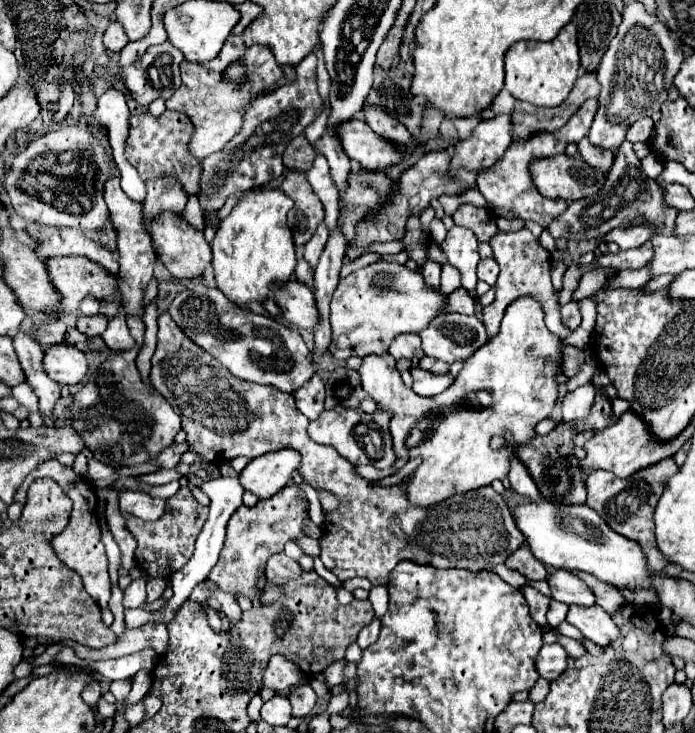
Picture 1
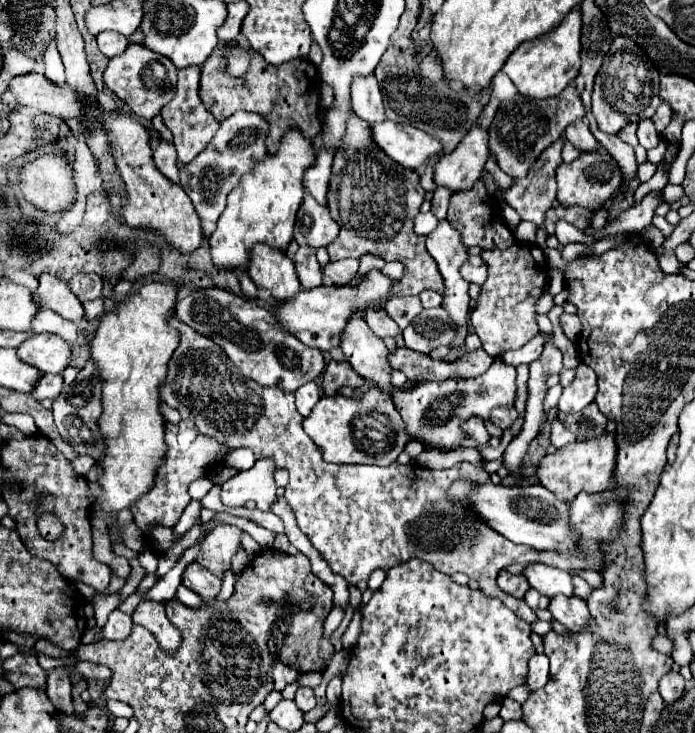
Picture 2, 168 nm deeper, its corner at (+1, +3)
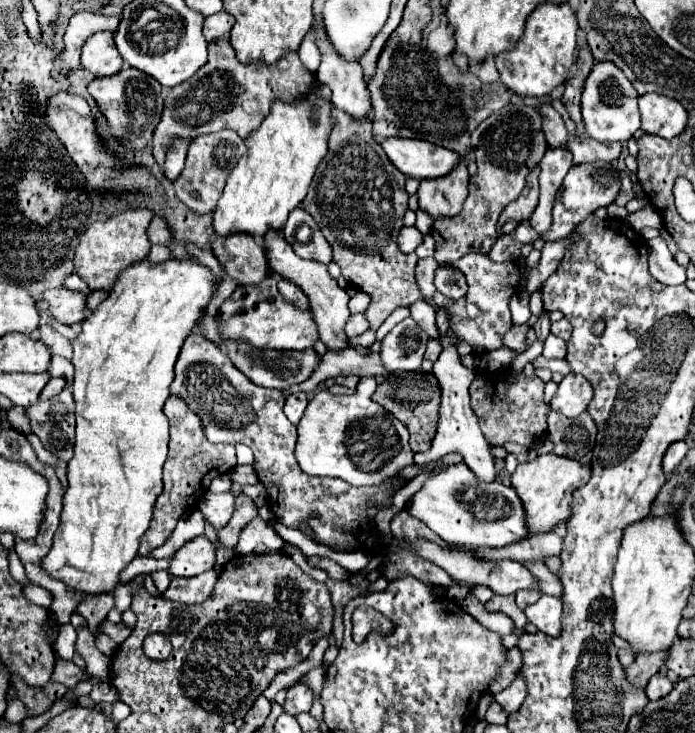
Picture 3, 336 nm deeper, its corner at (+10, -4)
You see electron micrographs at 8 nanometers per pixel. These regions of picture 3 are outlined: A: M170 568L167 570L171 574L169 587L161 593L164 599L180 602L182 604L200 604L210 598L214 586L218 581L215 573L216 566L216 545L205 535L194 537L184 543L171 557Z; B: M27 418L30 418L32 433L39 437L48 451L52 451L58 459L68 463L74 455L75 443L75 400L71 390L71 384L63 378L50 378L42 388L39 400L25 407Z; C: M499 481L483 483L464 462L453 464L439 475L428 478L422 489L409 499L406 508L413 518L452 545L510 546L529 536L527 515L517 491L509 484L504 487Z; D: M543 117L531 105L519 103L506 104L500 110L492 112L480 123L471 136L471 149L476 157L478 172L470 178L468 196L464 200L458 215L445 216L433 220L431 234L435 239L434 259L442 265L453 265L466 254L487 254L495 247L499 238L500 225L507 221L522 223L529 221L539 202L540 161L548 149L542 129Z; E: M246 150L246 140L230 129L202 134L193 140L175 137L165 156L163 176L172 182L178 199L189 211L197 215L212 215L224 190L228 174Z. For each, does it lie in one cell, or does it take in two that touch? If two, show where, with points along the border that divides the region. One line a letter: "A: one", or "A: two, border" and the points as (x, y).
A: two, border (213, 570), (206, 570), (193, 576), (171, 576)
B: two, border (67, 386), (52, 397), (39, 400)
C: one
D: two, border (538, 165), (535, 165), (527, 174), (521, 193), (499, 213), (499, 225)
E: two, border (191, 140), (187, 148), (183, 168), (172, 182)

